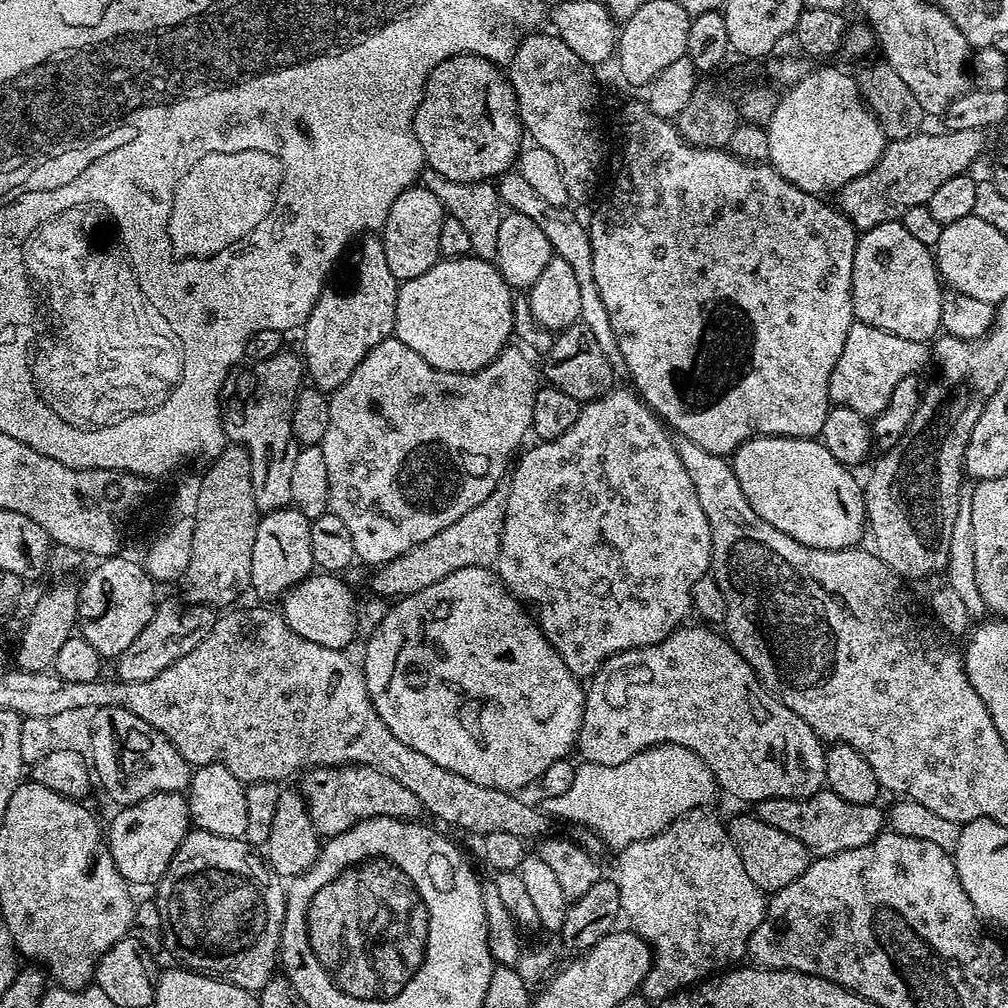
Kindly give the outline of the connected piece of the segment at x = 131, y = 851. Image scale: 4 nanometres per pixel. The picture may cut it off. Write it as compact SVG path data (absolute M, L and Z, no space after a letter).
M159 792L137 804L121 807L119 811L112 825L106 828L108 849L118 870L129 885L156 884L190 831L187 799L178 792Z

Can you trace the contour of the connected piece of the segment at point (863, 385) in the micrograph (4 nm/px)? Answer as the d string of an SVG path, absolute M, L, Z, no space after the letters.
M853 322L846 334L846 346L842 346L842 354L838 354L838 362L834 362L834 370L830 374L828 399L833 405L849 408L866 418L875 418L886 410L887 404L898 384L907 376L915 377L924 363L929 363L930 352L923 343L910 338L898 338L898 334L890 334L886 330L878 330L878 326Z

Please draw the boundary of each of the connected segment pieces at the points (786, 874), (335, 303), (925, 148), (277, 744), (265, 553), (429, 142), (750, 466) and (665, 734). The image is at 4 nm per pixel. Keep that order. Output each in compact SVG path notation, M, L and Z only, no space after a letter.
M755 815L736 816L727 821L728 837L736 842L736 849L742 858L742 866L746 866L746 874L750 874L750 882L758 886L765 894L781 892L790 882L797 880L808 868L810 853L798 838L790 838L790 834L782 834L774 826L762 822Z
M368 234L359 244L360 273L356 276L356 289L349 296L340 296L337 300L328 296L329 294L321 295L312 305L312 313L302 324L302 359L306 376L325 394L337 392L346 382L346 378L350 378L350 374L358 370L362 358L366 358L366 354L370 354L370 350L374 350L378 342L389 339L396 331L396 307L400 284L394 278L394 274L390 274L383 239L379 235Z
M922 130L917 136L888 140L884 153L866 174L843 184L835 193L835 207L857 230L867 230L882 226L891 220L900 220L910 210L910 206L922 206L949 178L965 175L976 158L978 148L984 144L984 136L979 132L928 133Z
M268 606L260 607L264 608L229 609L228 611L230 612L222 617L219 615L213 621L213 626L208 632L207 638L196 646L190 654L184 655L174 665L167 667L161 674L156 675L150 680L124 682L124 703L122 703L121 708L134 713L136 717L142 718L148 725L158 729L160 733L171 741L189 765L195 767L208 764L226 766L246 786L262 781L270 781L272 783L284 782L284 779L292 775L295 777L298 773L307 771L310 768L340 767L343 764L368 765L371 768L382 770L383 773L390 774L395 781L401 782L402 786L415 794L421 807L426 812L429 811L434 817L448 824L454 824L470 832L476 832L478 836L485 836L494 832L508 832L528 840L531 839L531 836L537 835L536 837L539 837L541 834L544 834L540 832L547 830L548 823L550 823L549 819L539 809L537 811L534 810L530 805L516 797L519 795L505 789L480 786L476 782L471 782L470 779L463 778L460 774L454 774L453 771L438 766L432 759L418 753L412 747L406 746L400 739L395 738L393 732L381 722L380 716L372 708L369 692L365 686L363 669L357 663L355 665L346 656L348 655L347 653L344 653L341 649L320 646L318 643L302 638L301 635L296 634L290 628L279 611L274 612L268 609L271 608Z
M295 506L280 508L276 512L261 515L258 522L258 534L254 538L254 554L250 554L250 574L248 575L250 588L253 588L264 599L261 601L272 602L268 600L276 599L276 601L279 601L281 597L291 592L297 584L308 579L314 568L311 550L311 528L310 521Z
M467 54L448 57L430 74L414 114L412 129L424 151L427 167L454 182L467 184L479 184L504 176L517 163L525 143L523 140L526 140L516 92L512 89L512 81L505 69L485 56Z
M755 435L751 440L740 445L730 457L730 463L734 474L738 478L738 482L742 486L742 494L746 494L746 498L750 502L750 506L754 506L754 510L758 515L770 522L770 526L774 526L778 530L782 530L782 534L790 534L790 538L794 538L798 542L802 542L811 548L829 548L830 550L838 550L839 548L855 548L861 543L860 539L865 539L866 525L868 523L868 506L866 503L866 492L860 484L851 476L849 469L838 462L838 458L834 458L834 454L830 454L830 450L826 450L823 443L819 439L809 438L807 440L794 440L791 436L762 436Z
M681 626L669 634L660 644L649 644L647 648L628 648L624 652L615 652L608 657L596 675L591 677L586 688L584 702L584 722L580 727L580 739L578 752L584 755L583 759L589 764L601 764L602 766L616 766L618 762L626 762L626 758L634 758L636 752L652 748L656 744L678 744L683 748L689 748L703 758L712 769L717 783L724 788L736 800L773 800L774 798L786 798L787 800L805 800L808 796L821 791L826 784L826 748L819 736L794 714L782 701L777 700L767 688L760 682L760 677L755 670L742 658L742 654L719 631L708 626L700 628L687 628Z

